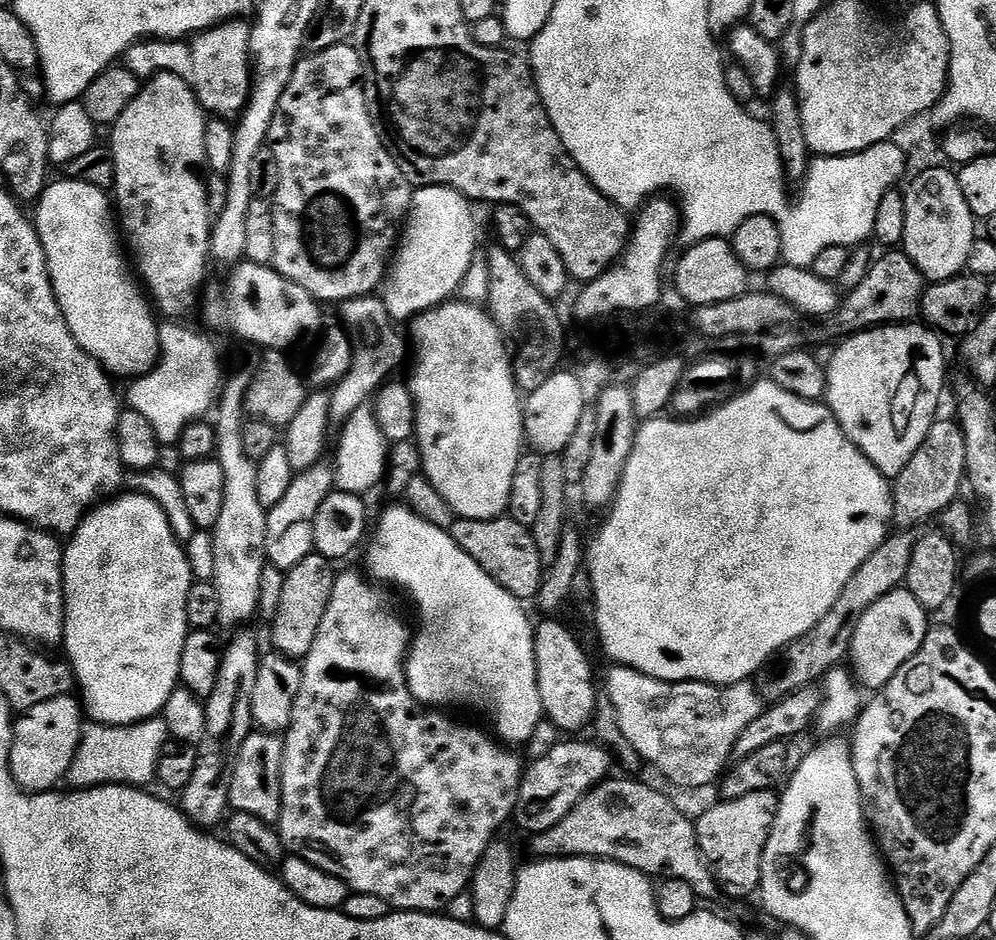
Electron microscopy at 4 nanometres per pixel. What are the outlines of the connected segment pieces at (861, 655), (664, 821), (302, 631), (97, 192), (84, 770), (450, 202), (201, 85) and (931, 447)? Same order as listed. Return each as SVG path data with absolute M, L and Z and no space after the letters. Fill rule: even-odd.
M901 586L890 594L886 594L858 622L856 632L852 636L852 646L850 649L851 671L855 679L863 684L866 680L872 680L872 690L879 690L894 678L894 674L922 646L922 642L928 634L930 627L929 613L924 611L924 607L910 594L907 588Z
M609 778L599 784L597 788L592 788L587 794L583 796L578 802L578 806L574 806L574 810L570 810L570 814L566 814L566 818L562 818L562 822L558 822L558 826L550 826L550 830L545 832L535 833L531 837L532 840L532 852L533 857L541 860L563 860L566 856L587 856L593 860L613 860L619 864L624 864L628 868L638 870L643 876L649 878L657 878L661 881L665 880L677 880L678 882L686 882L686 886L690 886L690 890L694 890L694 894L701 900L708 900L712 895L717 895L718 885L716 877L713 876L710 869L708 869L708 863L704 860L704 856L700 853L700 847L696 841L696 826L684 812L680 812L680 808L671 800L668 796L663 796L656 788L651 788L648 784L643 784L640 780L615 780L615 778Z
M313 550L309 552L298 566L287 569L284 572L284 585L282 586L282 598L279 599L277 613L270 621L272 628L272 645L271 647L279 656L285 656L297 662L303 662L310 654L310 646L314 646L314 638L318 638L318 626L322 626L322 618L326 614L326 606L330 606L330 594L334 594L334 582L338 572L333 561L326 559L319 552Z
M67 178L56 181L53 179L35 207L37 208L34 227L42 242L42 250L46 254L48 263L48 273L52 279L52 289L58 306L66 318L66 326L70 334L74 334L78 346L82 346L82 350L86 350L86 354L93 356L104 367L105 372L113 377L137 378L146 375L155 368L160 357L160 324L154 315L153 305L145 289L138 283L122 251L118 224L114 219L114 204L109 193L98 186L90 186L90 182L78 182Z
M163 718L134 725L85 723L74 762L70 762L67 783L72 783L69 785L76 790L100 788L103 784L148 786L148 783L156 780L158 758L169 740L168 727Z
M416 188L408 207L408 215L398 236L390 267L382 285L382 299L393 321L411 322L422 312L438 308L451 301L460 288L460 283L472 268L472 255L476 252L476 228L472 225L472 212L469 201L459 192L449 188Z
M229 22L210 28L207 32L197 34L187 41L188 49L184 52L184 60L188 63L189 70L196 72L196 77L191 77L190 80L195 89L196 101L205 113L213 117L235 117L247 105L252 86L248 54L249 31L247 23Z
M938 418L926 434L926 442L918 446L914 458L894 478L892 484L892 519L900 530L912 530L915 524L939 517L951 504L957 503L960 484L965 483L966 438L955 419Z

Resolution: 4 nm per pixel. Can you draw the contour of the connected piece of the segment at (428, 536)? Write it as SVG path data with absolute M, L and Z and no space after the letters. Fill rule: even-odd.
M408 508L386 509L371 529L367 548L367 575L381 585L393 584L401 588L412 599L420 615L420 629L417 632L415 629L411 637L404 665L408 689L415 700L436 710L473 708L492 723L491 731L505 745L526 743L535 734L540 720L542 724L545 715L542 694L538 694L536 685L534 624L524 613L525 605L498 586L498 582L494 582L494 578L490 578L490 574L486 574L486 570L482 570L482 566L478 566L478 562L474 562L458 542L454 542L451 531L444 529L443 532L438 525L423 520Z

